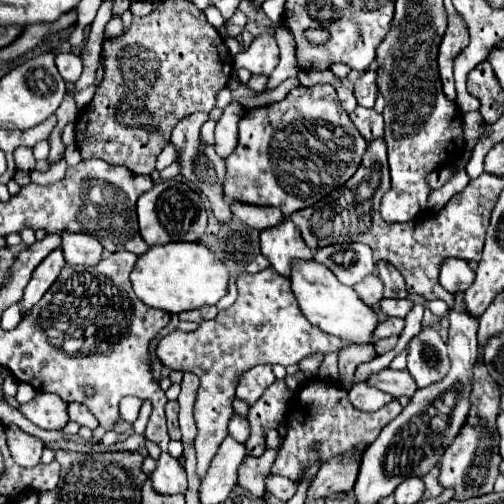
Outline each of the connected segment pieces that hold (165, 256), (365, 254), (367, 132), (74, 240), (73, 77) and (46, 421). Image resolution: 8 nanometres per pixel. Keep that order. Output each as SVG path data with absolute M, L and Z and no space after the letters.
M167 243L151 247L143 257L139 257L135 269L131 271L131 283L135 295L145 305L167 313L181 313L215 305L227 293L229 271L201 243Z
M363 243L323 247L315 253L315 261L329 267L343 285L355 285L375 271L371 249Z
M357 107L353 113L349 113L349 117L359 133L367 139L367 143L383 137L383 117L375 109Z
M63 233L63 255L69 265L95 265L101 261L101 243L87 233Z
M57 53L55 65L57 65L57 69L59 69L59 73L61 73L61 77L65 81L73 81L75 83L81 77L83 61L75 53Z
M37 393L37 397L29 403L23 403L21 413L41 429L63 429L69 423L67 401L57 397L55 393Z

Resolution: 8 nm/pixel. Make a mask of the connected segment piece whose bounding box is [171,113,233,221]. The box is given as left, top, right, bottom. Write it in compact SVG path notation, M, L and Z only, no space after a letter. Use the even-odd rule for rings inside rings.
M191 113L185 119L181 119L171 135L171 143L177 149L177 161L181 163L181 175L187 177L189 181L197 183L197 187L207 195L211 201L213 215L219 221L229 221L233 217L229 205L223 201L223 177L225 177L225 159L221 159L211 145L201 143L201 125L209 119L209 113ZM205 147L205 149L199 149Z

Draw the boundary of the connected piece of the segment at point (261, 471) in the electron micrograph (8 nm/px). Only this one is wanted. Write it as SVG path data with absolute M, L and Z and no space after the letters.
M265 449L261 457L245 457L237 471L237 485L261 499L265 493L263 477L269 475L275 457L277 457L277 449Z

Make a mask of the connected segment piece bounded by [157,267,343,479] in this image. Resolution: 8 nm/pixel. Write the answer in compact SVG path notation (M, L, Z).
M267 267L257 275L241 273L237 279L237 301L217 315L215 321L205 321L193 333L173 331L161 339L157 357L165 367L175 371L191 371L199 377L199 391L193 405L197 437L193 441L197 453L197 473L203 479L215 457L221 441L227 437L227 423L233 415L231 401L241 373L255 365L295 365L311 353L337 353L343 343L337 337L315 329L301 313L299 303L291 291L289 279L279 277L275 269Z

